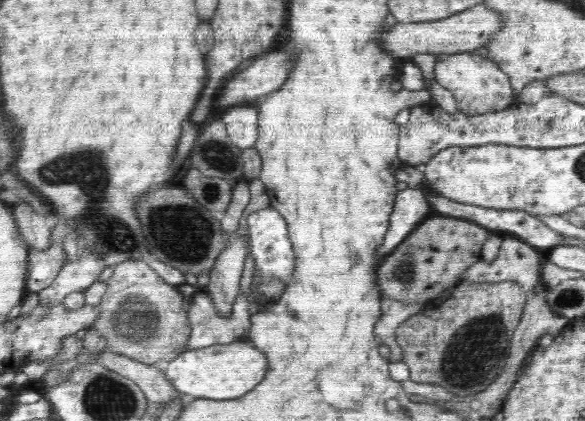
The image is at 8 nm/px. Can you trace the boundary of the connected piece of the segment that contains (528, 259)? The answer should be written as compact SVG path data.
M508 232L502 234L502 244L497 259L487 263L481 259L460 276L457 283L497 283L511 280L519 283L525 291L541 283L541 257L534 247L517 241Z

